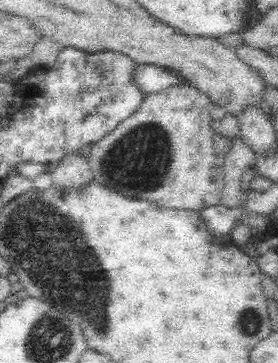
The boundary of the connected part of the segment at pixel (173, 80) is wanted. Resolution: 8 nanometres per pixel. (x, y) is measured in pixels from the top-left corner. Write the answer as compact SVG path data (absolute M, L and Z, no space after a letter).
M156 64L138 65L138 82L146 93L158 93L170 87L189 85L190 80L182 72Z

